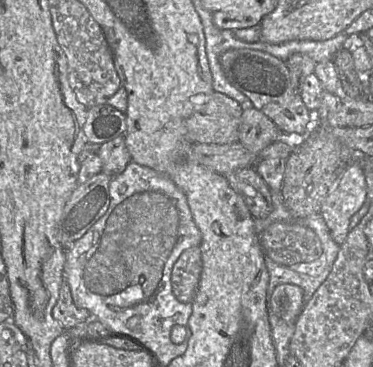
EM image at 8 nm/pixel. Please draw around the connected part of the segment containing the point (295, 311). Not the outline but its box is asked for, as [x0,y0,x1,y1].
[271,284,304,323]

